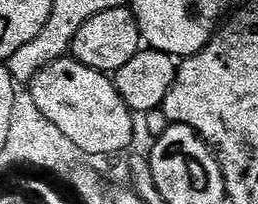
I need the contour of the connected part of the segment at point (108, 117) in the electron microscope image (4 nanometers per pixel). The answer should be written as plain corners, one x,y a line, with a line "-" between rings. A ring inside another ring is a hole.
71,55
60,57
54,63
42,67
42,71
38,71
38,75
34,75
34,79
30,82
30,92
38,111
42,111
42,115
46,115
46,119
50,119
50,123
54,123
54,127
58,127
58,131
62,131
62,135
66,135
66,139
70,139
70,143
74,143
74,147
81,154
108,157
111,153
120,153
131,143
136,127
138,131
137,122
136,125
132,122
134,120
132,110
128,108
122,95
118,95
115,80
107,73
99,73
78,63

